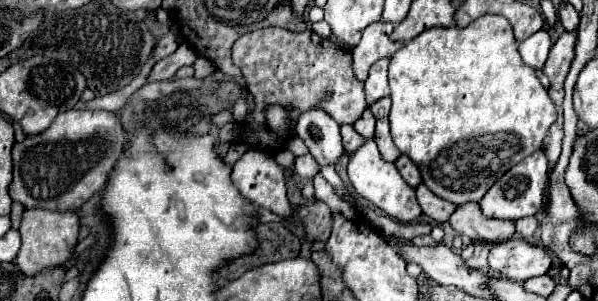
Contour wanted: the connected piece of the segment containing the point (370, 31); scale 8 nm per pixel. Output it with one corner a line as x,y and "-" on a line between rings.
381,20
375,24
369,24
363,30
361,42
353,48
353,74
355,74
355,78
365,82
369,68
379,58
393,56
403,46
401,42
393,42
389,38
391,32
393,32
393,24
385,24

